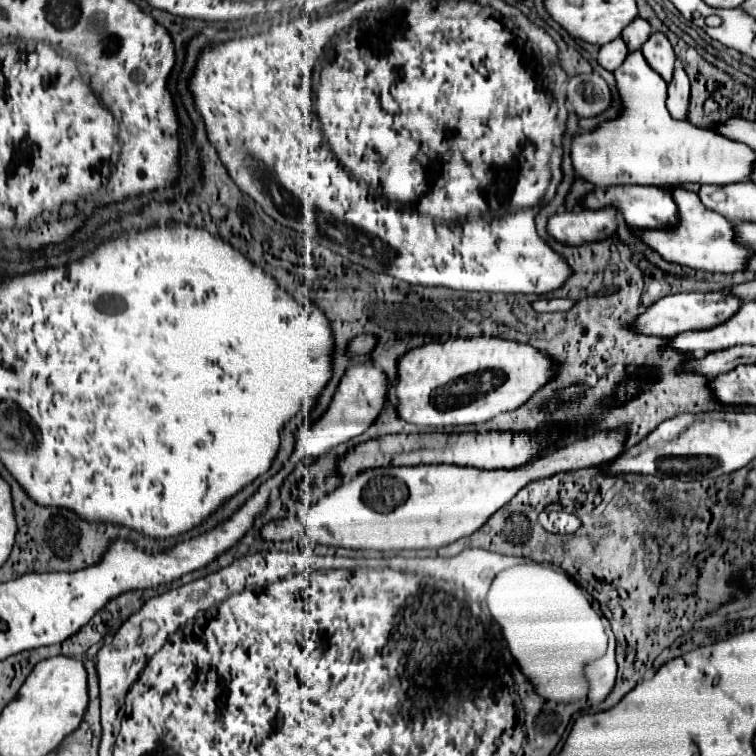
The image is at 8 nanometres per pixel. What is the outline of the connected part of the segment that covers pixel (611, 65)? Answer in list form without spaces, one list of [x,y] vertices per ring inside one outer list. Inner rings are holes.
[[[615,39],[615,41],[611,41],[611,43],[607,43],[599,49],[599,59],[597,61],[603,69],[615,71],[623,63],[625,57],[627,57],[627,45],[621,39]]]

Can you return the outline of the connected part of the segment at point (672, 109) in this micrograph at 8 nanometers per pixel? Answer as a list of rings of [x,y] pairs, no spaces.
[[[681,67],[675,69],[675,77],[669,85],[669,97],[667,97],[667,109],[673,119],[685,121],[689,111],[689,79],[687,73],[683,73]]]

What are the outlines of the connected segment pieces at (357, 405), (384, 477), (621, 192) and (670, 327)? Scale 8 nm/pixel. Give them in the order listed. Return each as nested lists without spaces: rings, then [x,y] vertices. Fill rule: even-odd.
[[[353,365],[345,371],[337,393],[333,395],[327,411],[317,421],[305,421],[301,427],[295,429],[295,449],[289,459],[303,459],[311,457],[307,451],[329,451],[351,437],[357,437],[367,431],[369,425],[375,423],[383,409],[383,395],[387,393],[387,379],[385,373],[375,365]]]
[[[601,431],[517,469],[487,471],[459,465],[367,469],[353,479],[345,479],[341,487],[309,507],[303,519],[271,521],[259,531],[259,537],[263,541],[283,541],[307,533],[311,543],[349,549],[439,549],[481,529],[481,525],[527,483],[559,471],[575,471],[611,461],[611,457],[617,457],[623,451],[623,443],[623,431]]]
[[[623,185],[623,187],[611,187],[611,189],[595,189],[587,193],[581,201],[585,209],[603,209],[603,207],[615,207],[619,215],[623,215],[625,223],[629,227],[637,229],[663,229],[663,225],[671,227],[675,223],[675,203],[669,191],[655,189],[655,187],[639,187],[639,185]]]
[[[719,291],[719,293],[679,293],[679,295],[667,295],[653,305],[649,305],[643,313],[637,315],[633,321],[631,329],[641,333],[641,335],[651,335],[651,337],[675,337],[675,333],[691,331],[691,329],[709,329],[715,325],[721,325],[727,321],[727,317],[735,315],[739,309],[739,301],[733,299],[731,295]]]

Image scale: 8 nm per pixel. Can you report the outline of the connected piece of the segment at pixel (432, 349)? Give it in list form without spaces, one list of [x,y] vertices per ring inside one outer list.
[[[455,337],[445,343],[427,343],[397,361],[397,415],[407,423],[431,429],[483,423],[527,403],[535,391],[555,379],[557,367],[559,363],[551,355],[499,337]]]

